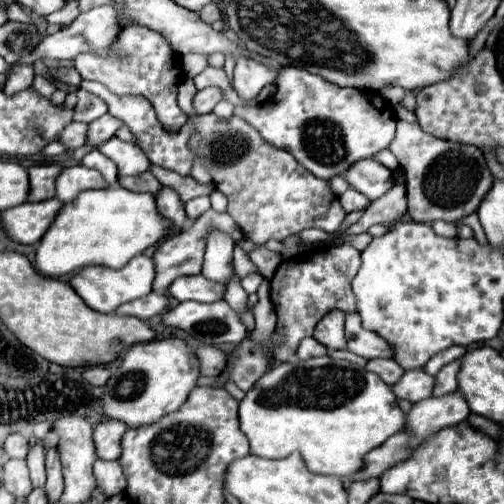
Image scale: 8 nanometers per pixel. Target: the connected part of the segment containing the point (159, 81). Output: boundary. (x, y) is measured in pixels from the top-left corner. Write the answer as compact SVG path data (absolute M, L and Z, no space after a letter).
M131 26L121 30L117 48L127 54L123 60L111 60L111 58L99 58L95 54L83 54L75 58L75 70L85 80L97 80L105 84L115 94L141 94L145 96L163 124L165 130L179 130L187 122L187 114L177 106L177 86L185 76L181 74L181 60L175 56L167 40L145 26Z

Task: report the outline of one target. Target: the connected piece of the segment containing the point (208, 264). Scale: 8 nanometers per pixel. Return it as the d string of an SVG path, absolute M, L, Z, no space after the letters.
M211 232L207 238L207 252L203 260L201 274L211 280L219 282L227 288L233 278L233 248L235 242L223 232Z

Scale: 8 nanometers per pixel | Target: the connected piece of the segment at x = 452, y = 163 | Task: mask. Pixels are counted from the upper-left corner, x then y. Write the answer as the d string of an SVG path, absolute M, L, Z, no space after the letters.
M399 120L389 150L397 156L407 176L407 214L415 222L431 224L435 220L445 220L457 224L461 218L477 212L481 198L485 198L493 186L493 174L479 148L435 138L425 134L417 124Z

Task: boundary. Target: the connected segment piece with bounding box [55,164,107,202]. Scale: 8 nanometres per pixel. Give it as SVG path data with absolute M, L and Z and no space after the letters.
M81 164L63 168L63 172L57 178L57 198L61 202L71 202L81 190L89 188L105 188L105 180L97 170L85 168Z

